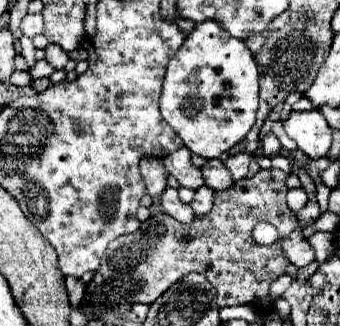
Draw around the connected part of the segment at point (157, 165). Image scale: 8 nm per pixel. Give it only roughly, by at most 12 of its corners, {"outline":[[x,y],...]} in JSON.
{"outline":[[143,158],[141,174],[149,196],[167,188],[167,170],[159,158]]}

